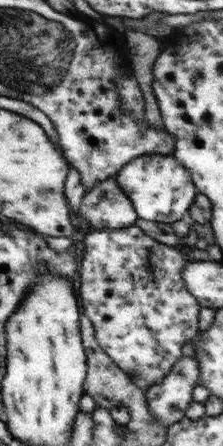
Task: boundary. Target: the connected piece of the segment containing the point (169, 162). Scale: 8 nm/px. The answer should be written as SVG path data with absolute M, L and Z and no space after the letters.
M172 154L139 156L122 167L116 178L124 192L128 196L132 196L132 200L136 200L135 211L140 212L140 219L150 222L172 224L172 222L180 220L188 212L188 208L192 206L196 198L196 185L191 179L191 173Z

